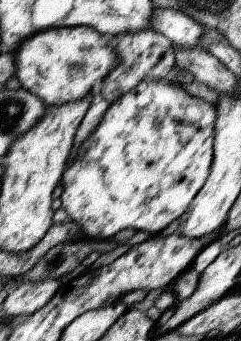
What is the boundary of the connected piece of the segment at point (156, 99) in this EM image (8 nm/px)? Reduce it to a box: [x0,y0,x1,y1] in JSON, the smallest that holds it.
[60,79,216,240]

